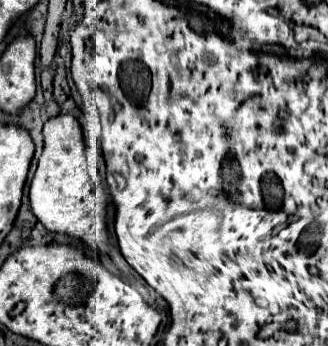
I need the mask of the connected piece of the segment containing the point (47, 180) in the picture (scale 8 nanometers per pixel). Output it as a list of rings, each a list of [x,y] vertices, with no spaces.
[[[60,113],[44,123],[44,151],[38,159],[38,167],[30,185],[30,205],[38,221],[48,231],[58,231],[88,243],[94,251],[106,253],[116,269],[120,271],[120,253],[116,253],[116,243],[106,231],[106,207],[108,194],[105,195],[105,181],[92,185],[86,161],[84,161],[84,141],[82,127],[70,113]]]

